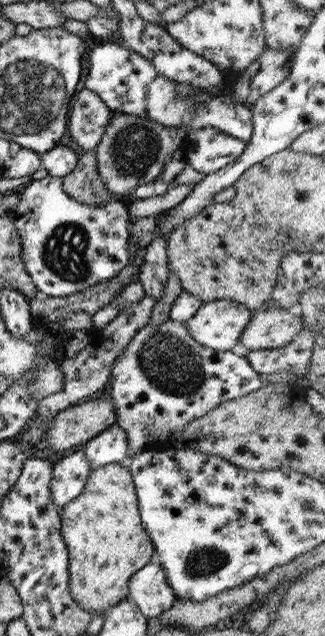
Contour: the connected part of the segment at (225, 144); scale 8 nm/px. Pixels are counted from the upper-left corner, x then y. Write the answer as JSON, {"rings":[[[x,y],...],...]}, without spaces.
{"rings":[[[214,127],[189,131],[184,142],[188,156],[186,160],[206,175],[233,163],[246,146],[246,141],[231,137]]]}

